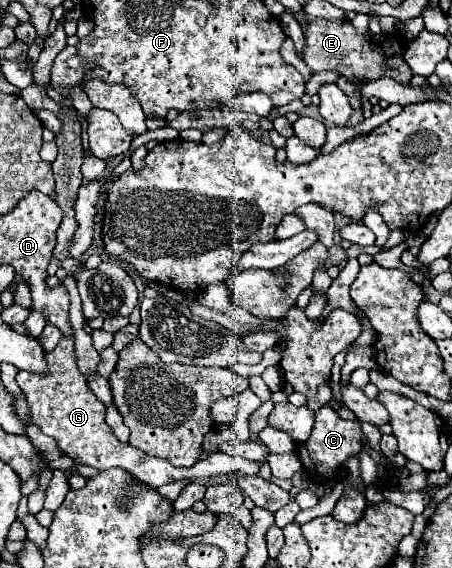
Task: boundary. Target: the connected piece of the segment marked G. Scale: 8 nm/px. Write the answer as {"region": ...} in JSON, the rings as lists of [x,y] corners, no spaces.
{"region":[[[63,336],[51,352],[45,352],[45,360],[47,360],[45,374],[19,372],[17,384],[29,404],[29,422],[35,424],[43,434],[51,436],[57,442],[57,446],[75,462],[93,466],[97,470],[109,470],[119,466],[133,472],[135,476],[139,476],[139,480],[145,480],[155,488],[179,480],[209,478],[223,472],[241,471],[249,475],[259,473],[261,462],[249,461],[239,456],[231,457],[221,452],[211,454],[191,468],[175,468],[165,460],[151,458],[149,454],[133,448],[131,444],[119,442],[105,422],[105,406],[87,388],[85,376],[77,368],[75,340],[71,336]]]}

